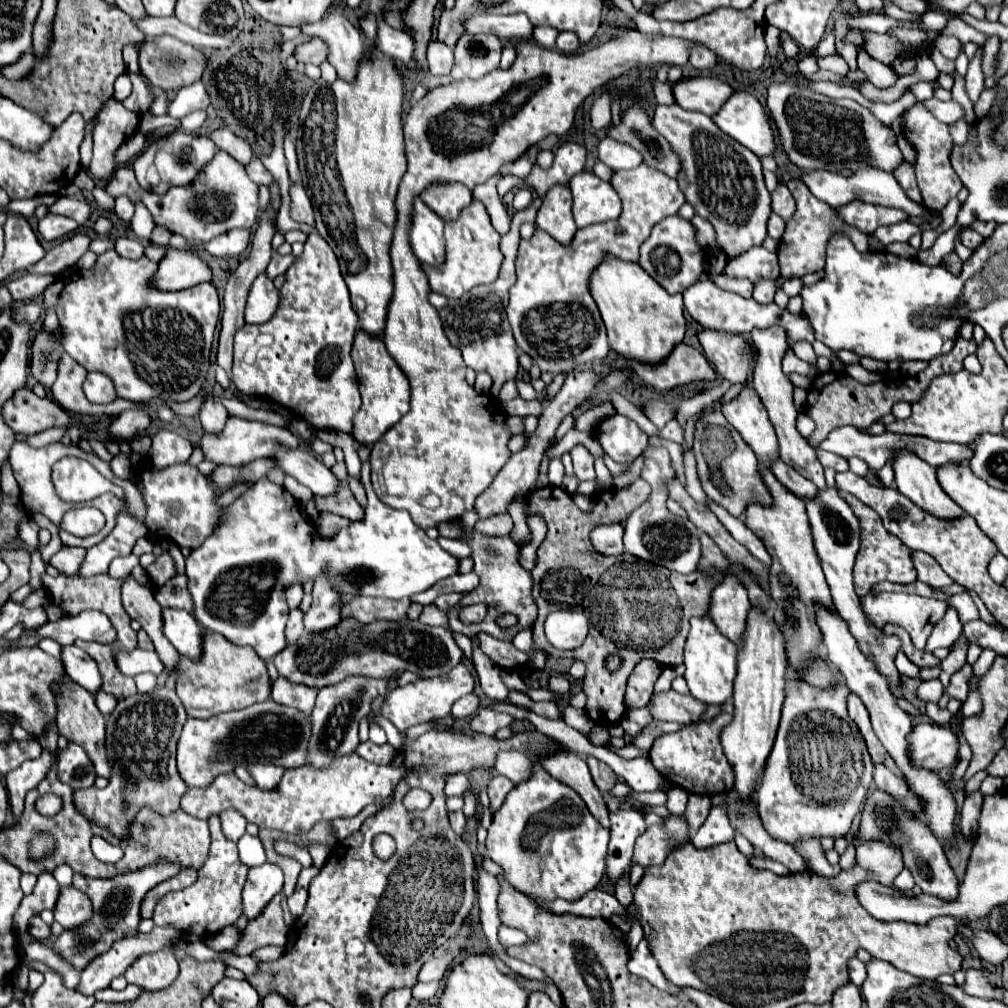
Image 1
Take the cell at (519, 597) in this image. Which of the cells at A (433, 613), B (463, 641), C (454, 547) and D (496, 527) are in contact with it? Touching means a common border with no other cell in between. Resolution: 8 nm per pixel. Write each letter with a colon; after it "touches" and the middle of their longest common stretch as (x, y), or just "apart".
A: touches (448, 619)
B: touches (461, 633)
C: touches (459, 538)
D: touches (488, 535)

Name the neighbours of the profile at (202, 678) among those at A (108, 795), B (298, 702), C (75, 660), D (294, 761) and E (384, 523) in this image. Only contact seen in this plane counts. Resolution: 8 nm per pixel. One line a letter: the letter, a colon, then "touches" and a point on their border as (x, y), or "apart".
A: touches (181, 701)
B: touches (271, 689)
C: apart
D: touches (229, 710)
E: touches (234, 643)

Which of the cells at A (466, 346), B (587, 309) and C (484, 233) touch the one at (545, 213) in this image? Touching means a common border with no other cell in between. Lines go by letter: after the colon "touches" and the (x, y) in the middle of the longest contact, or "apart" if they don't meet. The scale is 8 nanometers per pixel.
A: touches (538, 209)
B: touches (554, 238)
C: apart

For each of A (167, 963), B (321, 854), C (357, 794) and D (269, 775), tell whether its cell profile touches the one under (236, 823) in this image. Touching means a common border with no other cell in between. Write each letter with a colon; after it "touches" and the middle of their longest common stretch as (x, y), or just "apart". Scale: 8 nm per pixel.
A: apart
B: apart
C: touches (236, 810)
D: apart

